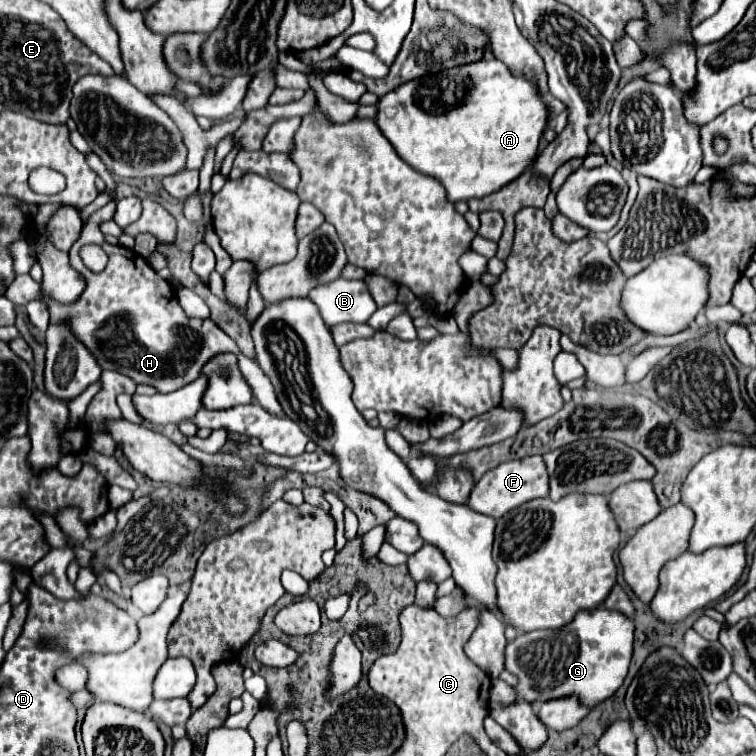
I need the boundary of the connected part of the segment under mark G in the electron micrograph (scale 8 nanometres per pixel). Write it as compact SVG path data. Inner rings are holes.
M598 606L594 610L580 610L576 618L556 630L534 630L518 636L506 646L506 670L518 676L518 700L524 702L546 702L548 698L564 698L564 694L576 694L588 708L596 706L604 698L610 698L628 674L628 664L632 658L634 642L634 622L616 610L606 610Z

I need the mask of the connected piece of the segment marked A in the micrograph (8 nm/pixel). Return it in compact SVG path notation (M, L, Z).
M480 58L476 62L456 66L442 74L442 82L434 76L422 76L400 84L378 102L376 124L396 148L398 156L414 170L438 178L450 202L484 198L516 180L540 154L540 140L550 122L550 108L538 86L528 78L514 76L508 66L496 58Z

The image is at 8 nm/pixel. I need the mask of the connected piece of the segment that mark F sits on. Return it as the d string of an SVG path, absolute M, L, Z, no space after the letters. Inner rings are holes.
M526 456L522 460L502 462L500 466L488 470L480 482L472 488L468 506L480 514L502 518L508 510L532 500L532 498L544 498L548 496L548 472L542 456Z

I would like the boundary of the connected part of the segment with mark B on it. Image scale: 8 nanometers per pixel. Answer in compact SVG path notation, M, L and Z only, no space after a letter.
M338 278L316 286L310 290L310 300L320 308L328 326L340 322L368 322L376 310L376 302L372 300L364 280Z

